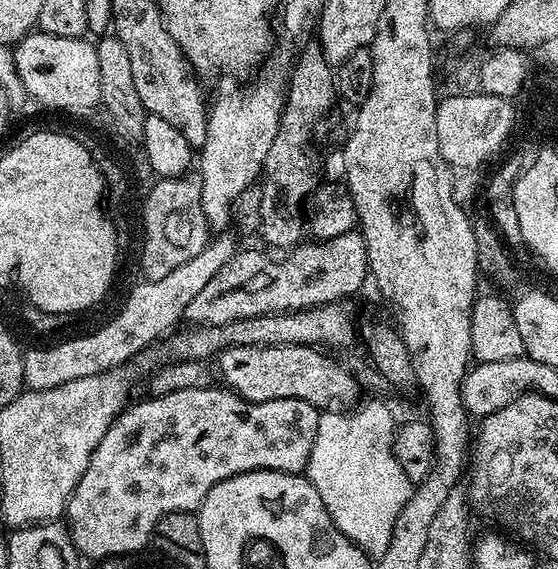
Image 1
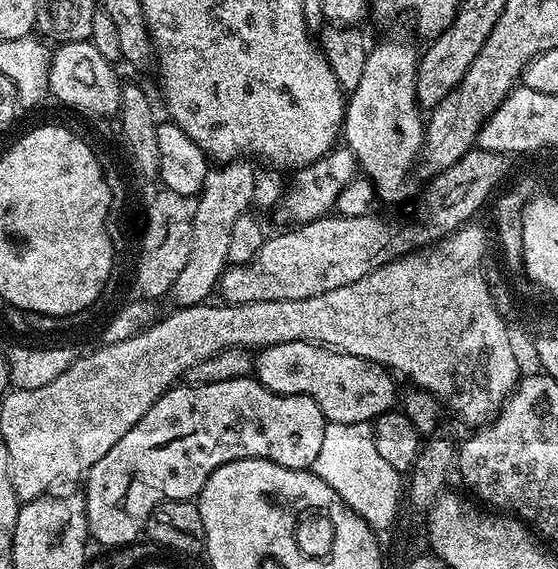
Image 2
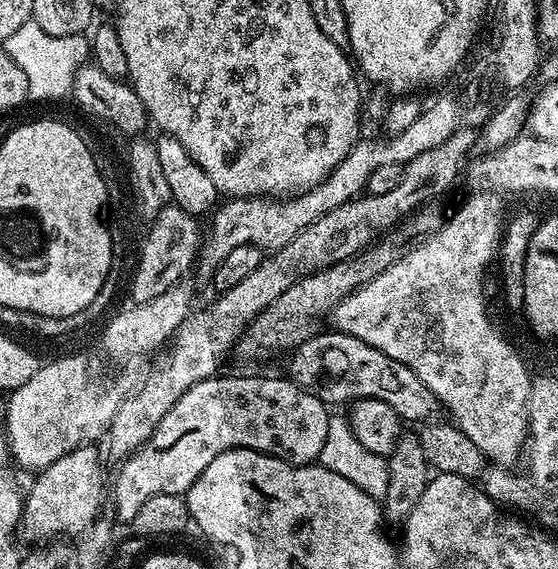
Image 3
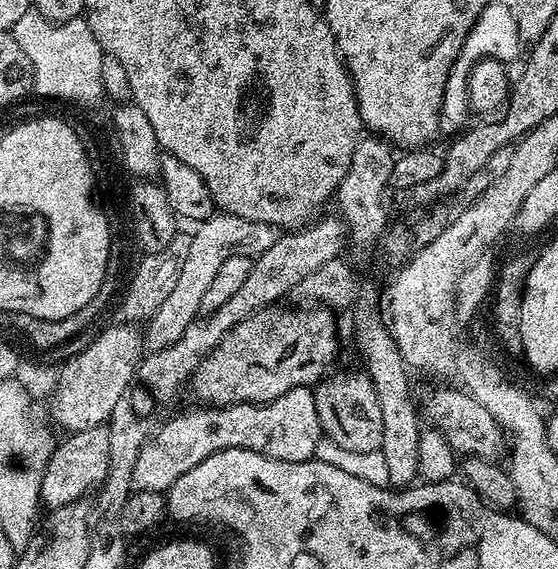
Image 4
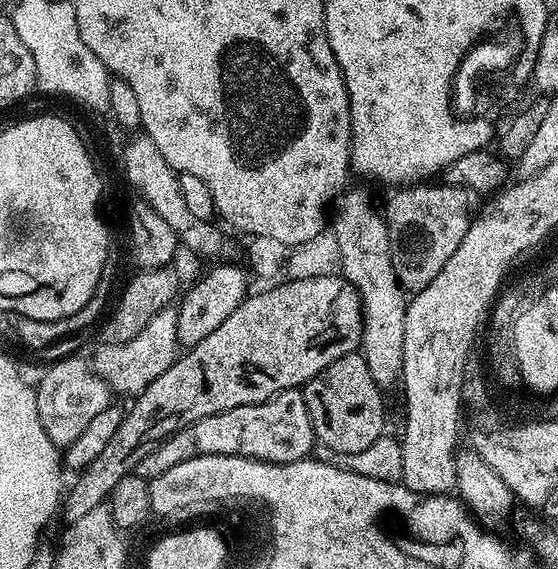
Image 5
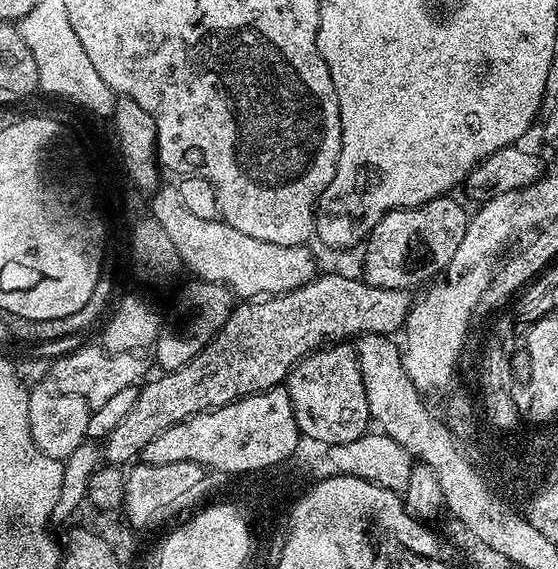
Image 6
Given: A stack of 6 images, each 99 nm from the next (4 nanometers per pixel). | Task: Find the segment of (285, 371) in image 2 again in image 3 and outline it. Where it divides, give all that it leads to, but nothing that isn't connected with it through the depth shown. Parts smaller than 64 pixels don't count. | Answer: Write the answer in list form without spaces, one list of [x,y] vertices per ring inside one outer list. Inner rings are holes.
[[[324,330],[318,336],[311,336],[291,356],[287,375],[292,383],[317,396],[323,404],[348,406],[358,400],[378,398],[378,402],[386,402],[386,406],[394,409],[404,422],[428,422],[441,411],[438,397],[426,390],[410,366],[382,354],[382,350],[374,350],[374,346],[362,342],[362,338],[354,338],[345,332]]]

